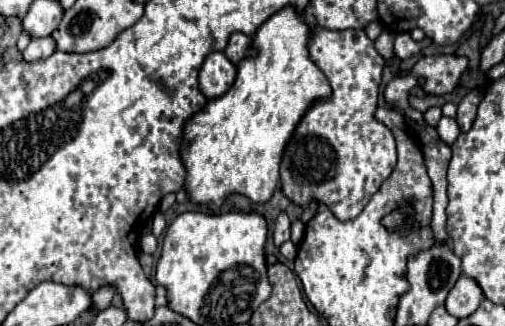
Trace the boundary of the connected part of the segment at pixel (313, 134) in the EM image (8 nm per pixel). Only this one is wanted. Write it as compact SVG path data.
M315 26L309 54L329 78L333 96L329 102L315 102L295 128L281 162L281 188L295 204L317 200L327 204L335 218L351 220L361 214L397 162L391 130L375 120L385 60L363 30L335 32L319 26Z

